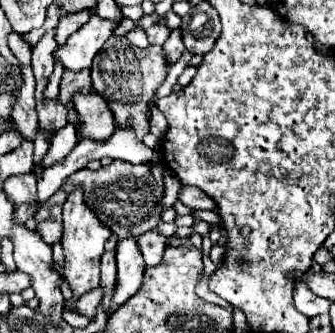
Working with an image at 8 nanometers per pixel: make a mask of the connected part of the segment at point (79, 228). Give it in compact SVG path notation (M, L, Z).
M75 189L73 193L69 193L69 201L63 207L63 227L65 227L63 237L61 237L61 245L63 245L63 253L65 253L63 277L67 279L67 283L73 291L73 297L65 299L65 309L75 311L77 299L99 285L99 259L103 255L103 245L105 245L107 237L111 235L111 229L101 227L101 221L97 219L97 215L83 203L81 189Z

